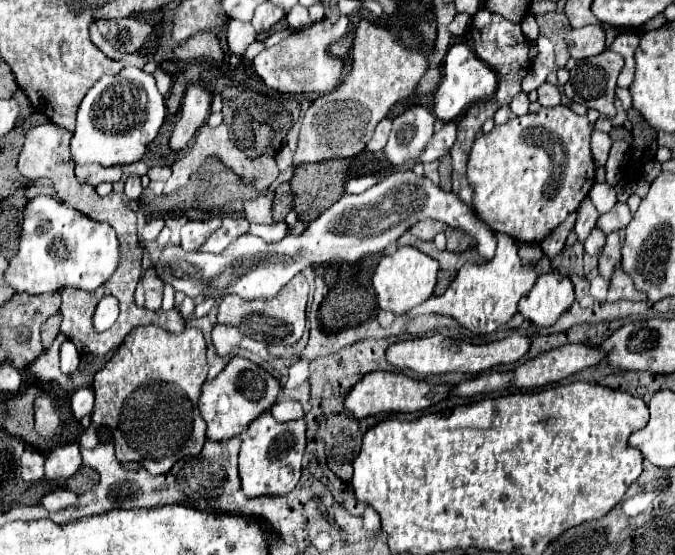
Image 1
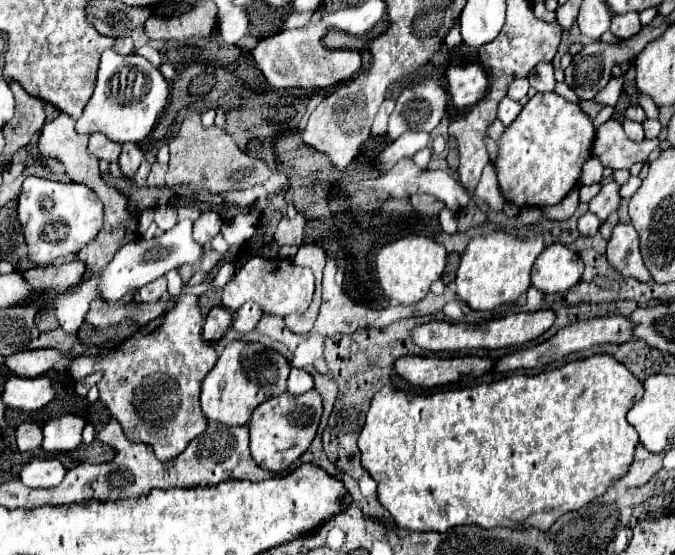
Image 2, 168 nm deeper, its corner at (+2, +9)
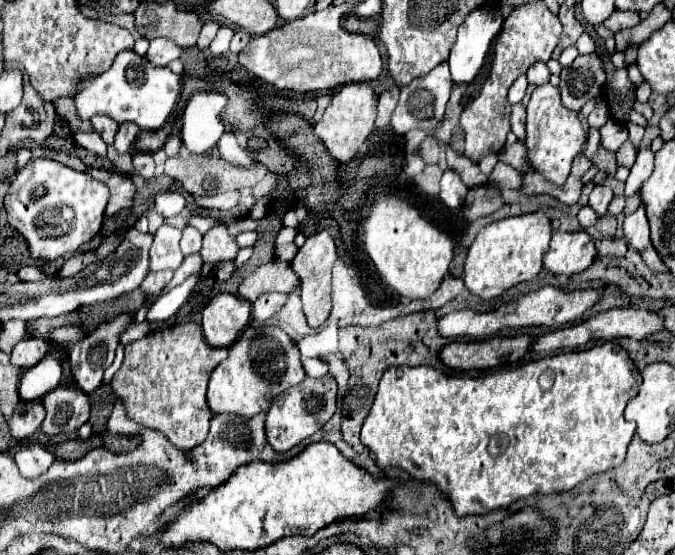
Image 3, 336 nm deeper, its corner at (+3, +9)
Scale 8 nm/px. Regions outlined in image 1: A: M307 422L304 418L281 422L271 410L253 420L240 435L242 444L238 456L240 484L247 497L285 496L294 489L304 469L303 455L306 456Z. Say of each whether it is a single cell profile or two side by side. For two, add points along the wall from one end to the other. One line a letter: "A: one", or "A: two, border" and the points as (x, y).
A: one

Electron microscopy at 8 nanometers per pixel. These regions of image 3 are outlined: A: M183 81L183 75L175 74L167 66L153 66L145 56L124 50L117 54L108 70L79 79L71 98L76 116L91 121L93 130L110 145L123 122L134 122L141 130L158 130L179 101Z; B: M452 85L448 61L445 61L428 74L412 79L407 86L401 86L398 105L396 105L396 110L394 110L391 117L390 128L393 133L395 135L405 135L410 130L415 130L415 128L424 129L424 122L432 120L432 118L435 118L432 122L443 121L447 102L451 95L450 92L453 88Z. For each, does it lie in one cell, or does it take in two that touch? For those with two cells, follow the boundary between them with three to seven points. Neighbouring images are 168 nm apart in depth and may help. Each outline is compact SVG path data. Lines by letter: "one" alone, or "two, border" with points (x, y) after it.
A: two, border (91, 120), (95, 114), (105, 113), (118, 124)
B: one

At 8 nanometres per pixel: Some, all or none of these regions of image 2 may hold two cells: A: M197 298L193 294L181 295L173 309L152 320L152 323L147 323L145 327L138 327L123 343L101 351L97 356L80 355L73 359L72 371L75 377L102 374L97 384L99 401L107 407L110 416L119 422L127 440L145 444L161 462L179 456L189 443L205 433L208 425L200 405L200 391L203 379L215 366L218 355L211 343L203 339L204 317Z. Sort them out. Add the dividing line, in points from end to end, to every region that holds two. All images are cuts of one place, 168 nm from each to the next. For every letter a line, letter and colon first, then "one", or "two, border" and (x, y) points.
A: one

